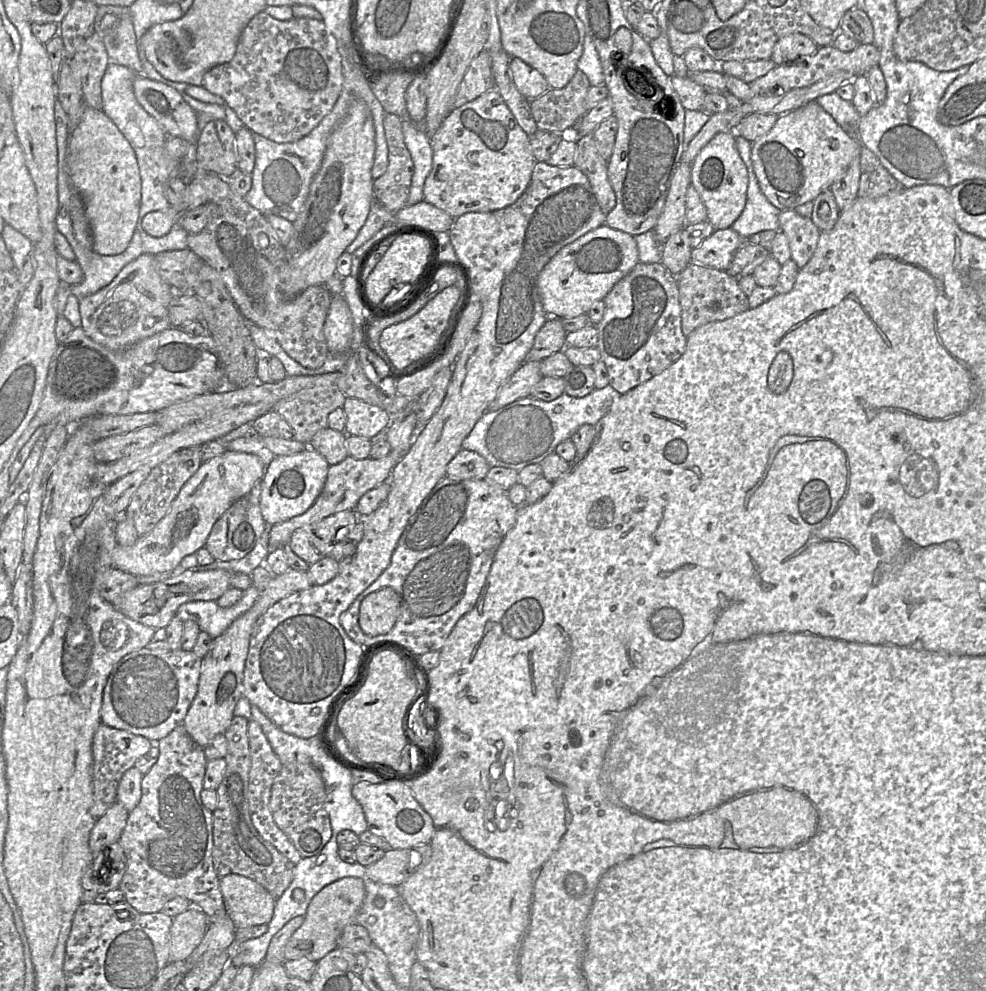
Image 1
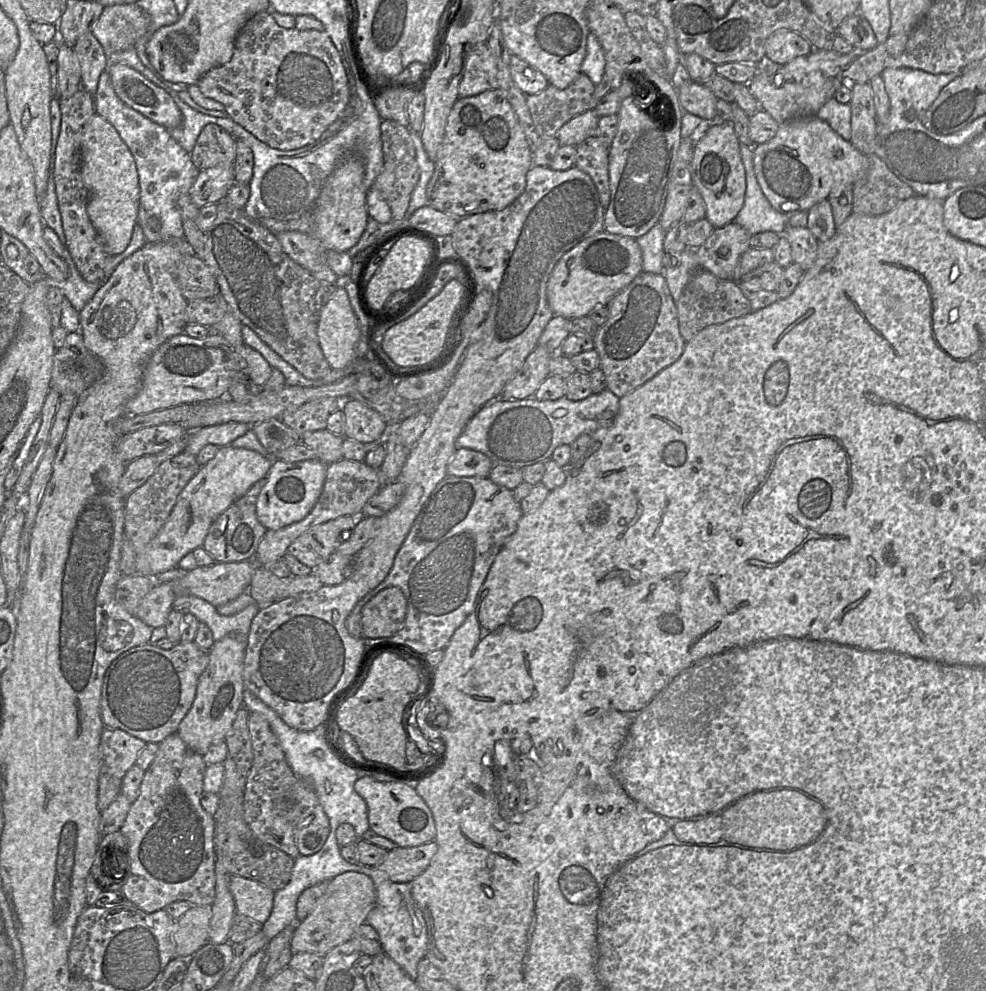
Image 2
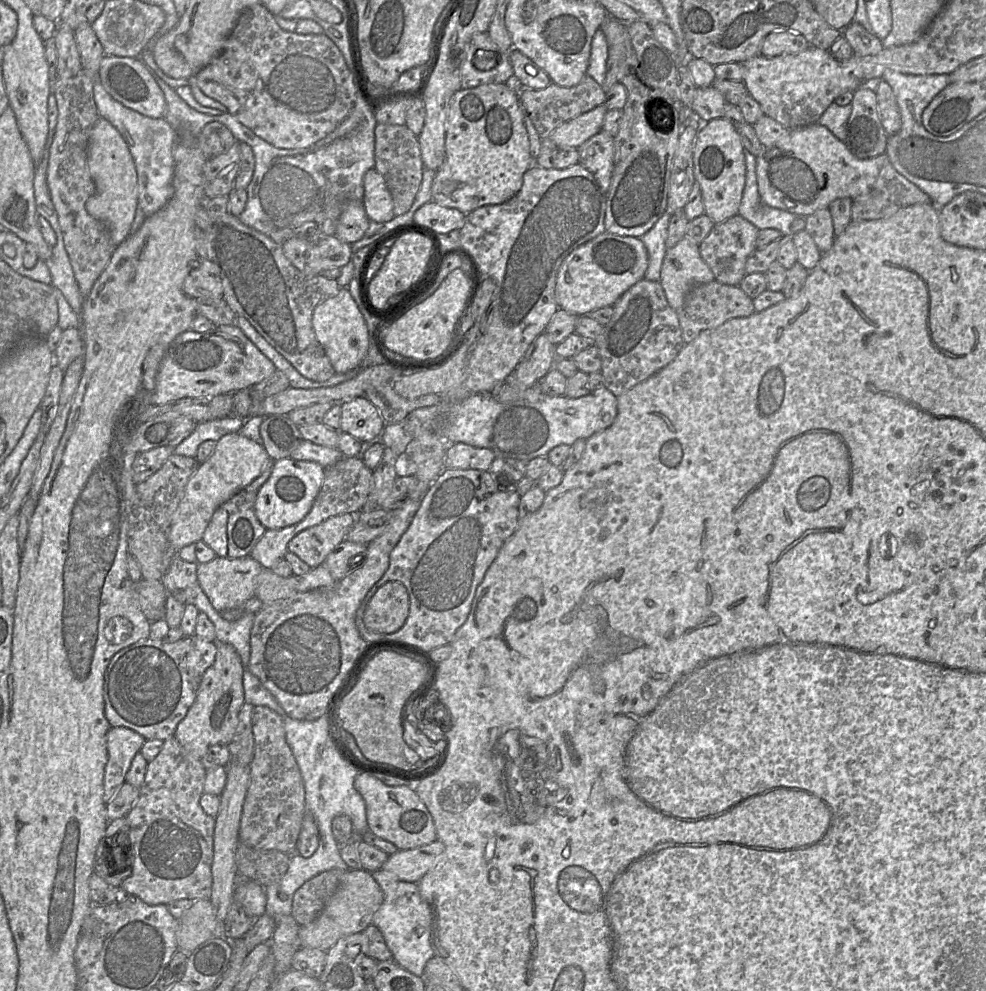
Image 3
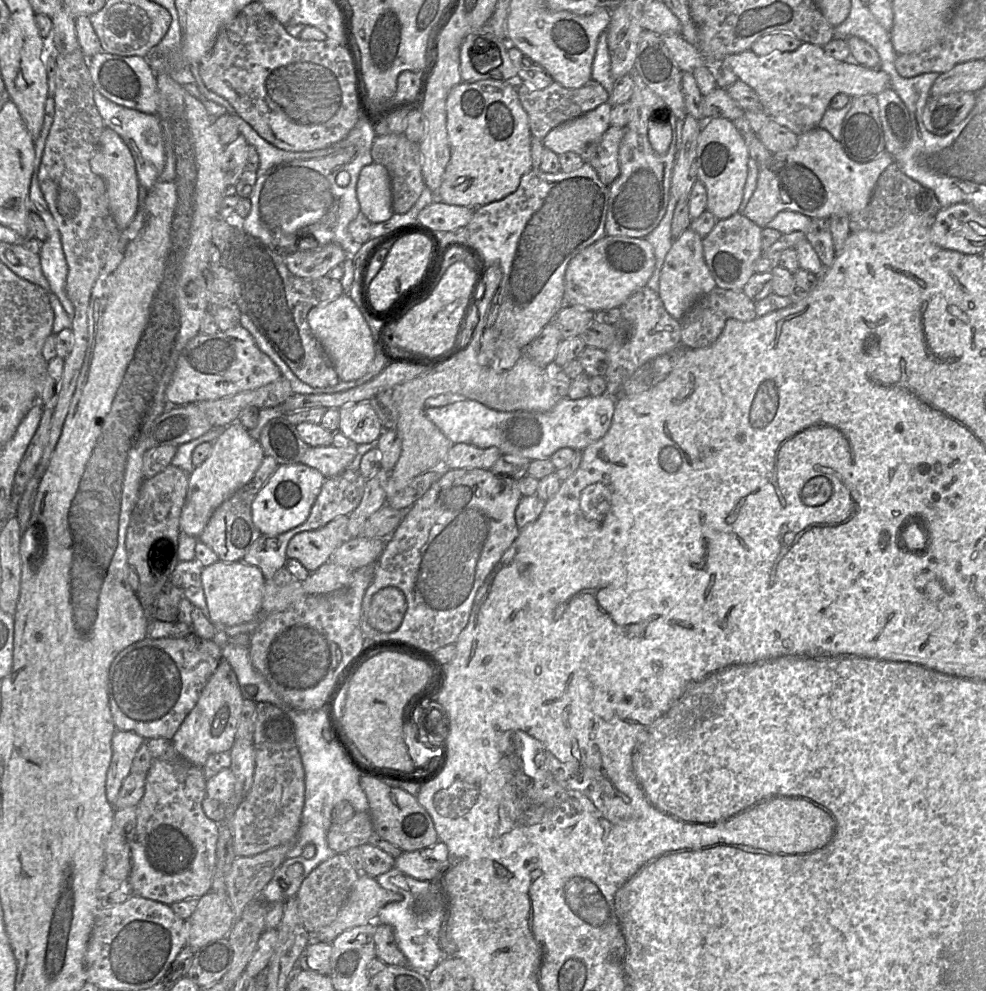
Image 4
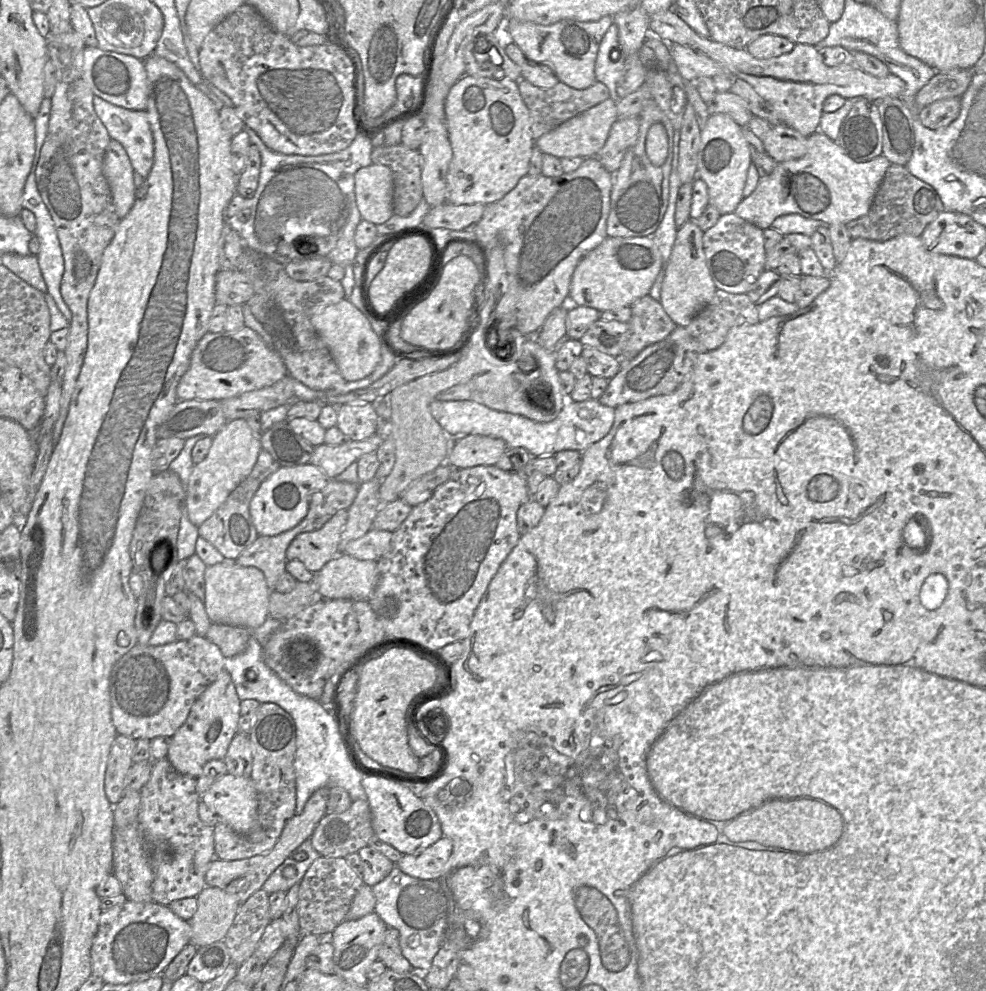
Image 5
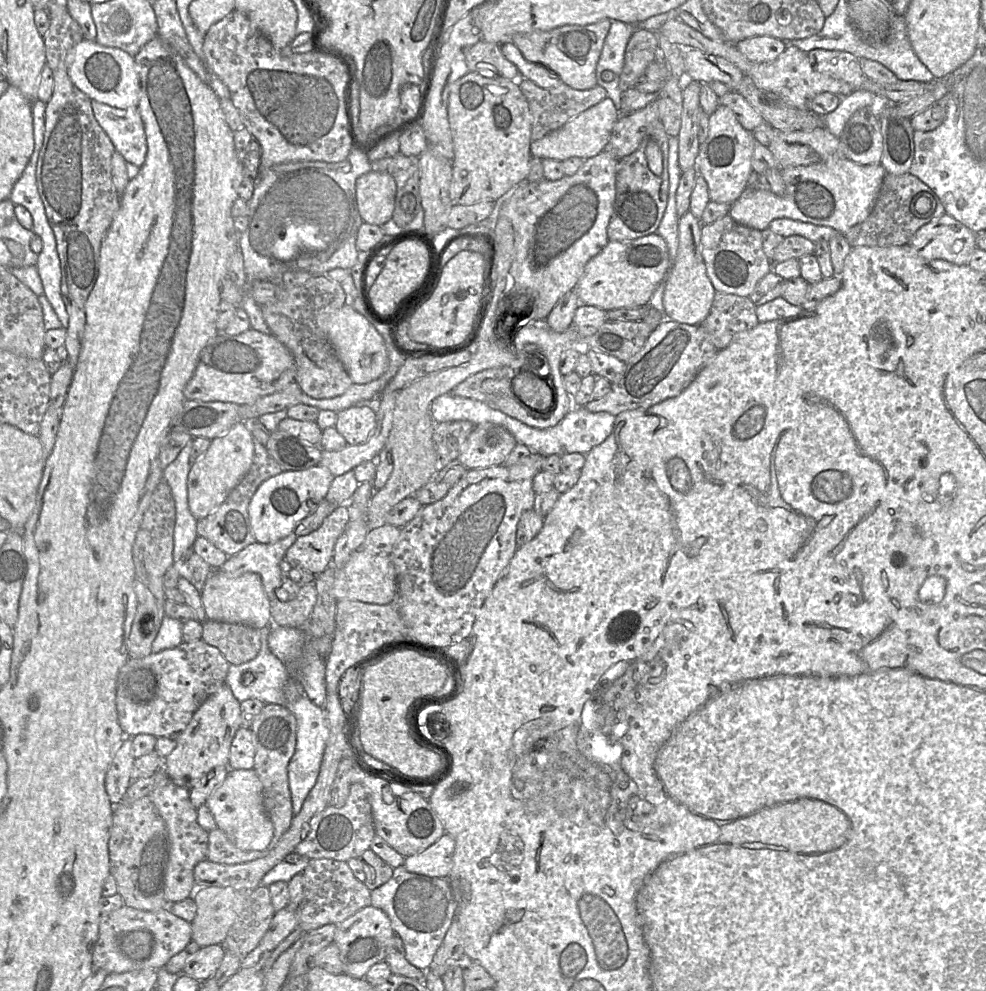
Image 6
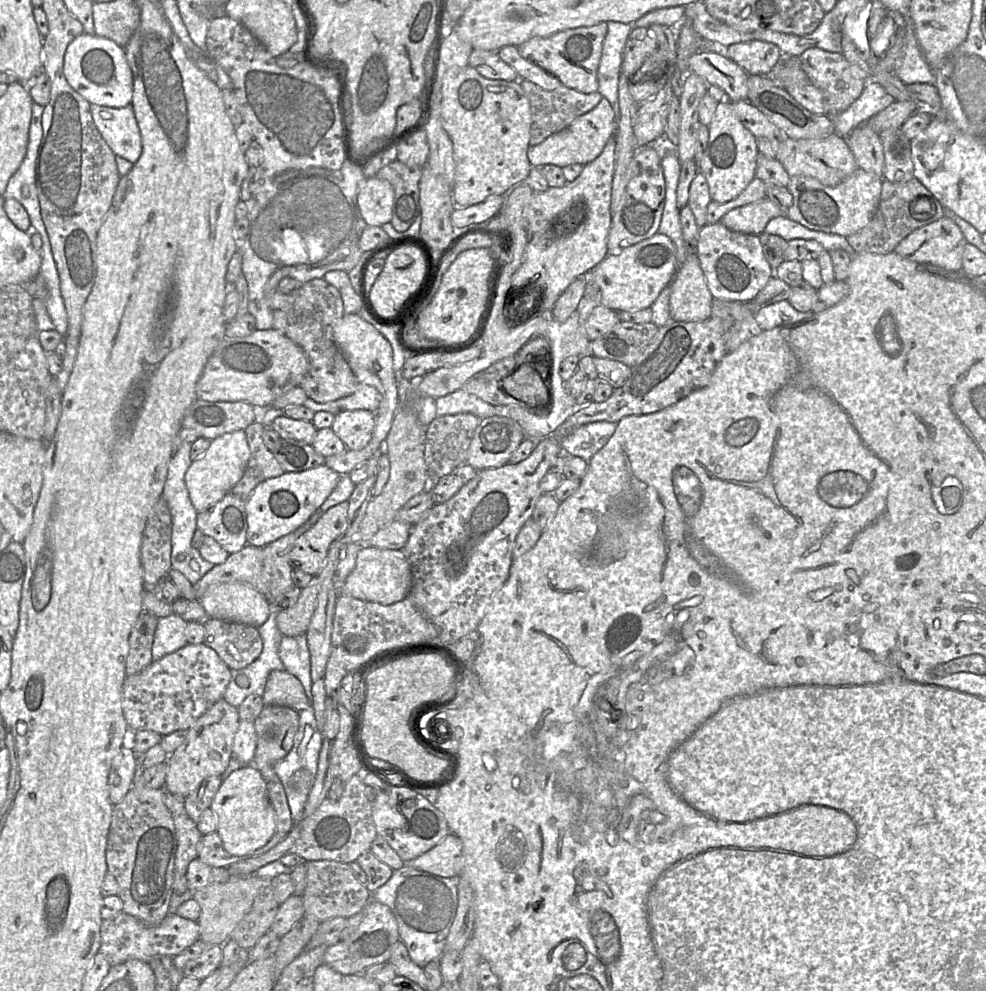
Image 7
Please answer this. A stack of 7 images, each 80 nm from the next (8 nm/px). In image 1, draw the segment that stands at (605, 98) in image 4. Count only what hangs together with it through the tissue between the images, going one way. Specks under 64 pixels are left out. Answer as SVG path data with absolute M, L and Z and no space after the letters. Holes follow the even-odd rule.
M578 69L564 88L550 88L538 98L529 100L537 128L561 133L562 140L577 143L578 132L574 126L587 112L586 96L590 87L587 76Z

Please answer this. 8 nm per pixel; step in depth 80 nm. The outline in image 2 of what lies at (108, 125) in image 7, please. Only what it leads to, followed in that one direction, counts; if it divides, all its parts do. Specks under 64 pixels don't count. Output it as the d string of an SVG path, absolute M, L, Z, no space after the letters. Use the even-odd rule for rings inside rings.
M108 71L100 75L94 99L96 113L114 126L134 156L140 186L137 223L142 227L146 241L181 241L184 228L176 201L181 194L189 193L199 171L192 163L191 154L173 139L167 128L126 105L117 96Z

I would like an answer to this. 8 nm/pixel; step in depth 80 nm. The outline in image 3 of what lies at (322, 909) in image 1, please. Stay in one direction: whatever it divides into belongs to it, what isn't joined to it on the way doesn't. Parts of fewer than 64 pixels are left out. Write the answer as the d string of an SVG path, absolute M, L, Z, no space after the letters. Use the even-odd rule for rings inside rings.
M362 868L345 870L337 890L319 916L311 923L300 926L299 938L302 948L328 951L340 938L362 932L372 924L373 914L382 902L383 892L369 871Z

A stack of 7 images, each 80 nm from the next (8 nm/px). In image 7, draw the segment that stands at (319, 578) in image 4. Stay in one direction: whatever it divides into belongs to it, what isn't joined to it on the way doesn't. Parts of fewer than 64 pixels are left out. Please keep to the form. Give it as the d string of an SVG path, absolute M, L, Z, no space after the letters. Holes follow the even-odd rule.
M368 544L362 545L353 571L346 578L339 595L350 596L363 601L391 605L405 599L411 590L412 573L402 550L380 549Z

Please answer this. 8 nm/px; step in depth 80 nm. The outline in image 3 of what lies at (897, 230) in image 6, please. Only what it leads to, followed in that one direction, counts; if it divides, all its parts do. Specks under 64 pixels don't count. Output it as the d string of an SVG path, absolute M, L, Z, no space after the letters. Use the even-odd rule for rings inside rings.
M886 164L870 191L852 200L851 221L885 220L901 208L931 203L925 192Z

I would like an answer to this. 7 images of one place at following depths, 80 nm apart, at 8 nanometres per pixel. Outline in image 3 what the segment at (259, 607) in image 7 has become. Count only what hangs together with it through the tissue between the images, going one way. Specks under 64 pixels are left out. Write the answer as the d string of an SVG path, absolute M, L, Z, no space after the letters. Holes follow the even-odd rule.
M216 556L208 563L198 564L197 578L203 592L218 612L239 609L255 596L256 577L263 567L250 556L227 558Z

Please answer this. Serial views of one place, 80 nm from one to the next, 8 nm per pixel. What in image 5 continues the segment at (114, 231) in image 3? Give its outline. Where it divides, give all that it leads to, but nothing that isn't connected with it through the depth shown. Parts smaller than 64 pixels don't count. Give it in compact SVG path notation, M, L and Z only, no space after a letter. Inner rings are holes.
M111 139L105 152L103 174L109 184L112 201L119 219L124 218L131 210L136 187L134 169L123 146Z

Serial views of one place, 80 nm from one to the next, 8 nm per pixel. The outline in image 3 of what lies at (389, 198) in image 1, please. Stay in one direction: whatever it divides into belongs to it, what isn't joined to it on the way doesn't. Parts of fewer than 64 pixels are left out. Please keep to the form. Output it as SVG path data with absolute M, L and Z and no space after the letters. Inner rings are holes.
M377 123L374 156L375 169L384 177L392 196L394 216L405 214L414 202L423 177L424 165L418 136L406 125Z

